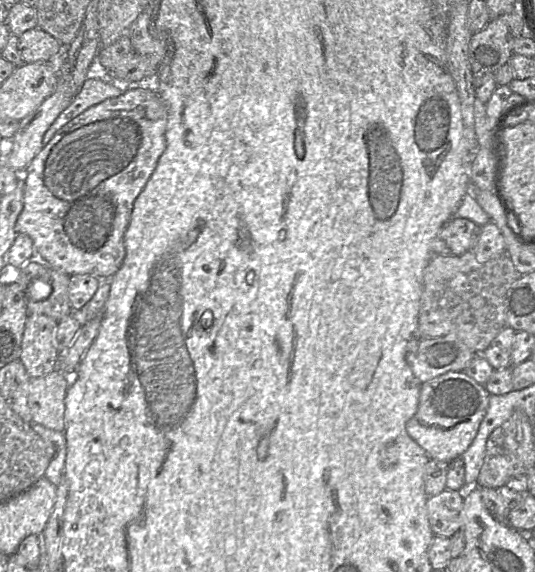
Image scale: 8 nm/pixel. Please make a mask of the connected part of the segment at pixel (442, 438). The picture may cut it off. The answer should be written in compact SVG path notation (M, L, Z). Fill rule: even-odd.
M449 371L428 382L421 383L418 409L406 423L407 433L424 449L430 459L450 462L461 457L471 445L488 409L489 397L490 393L485 387L463 371Z

